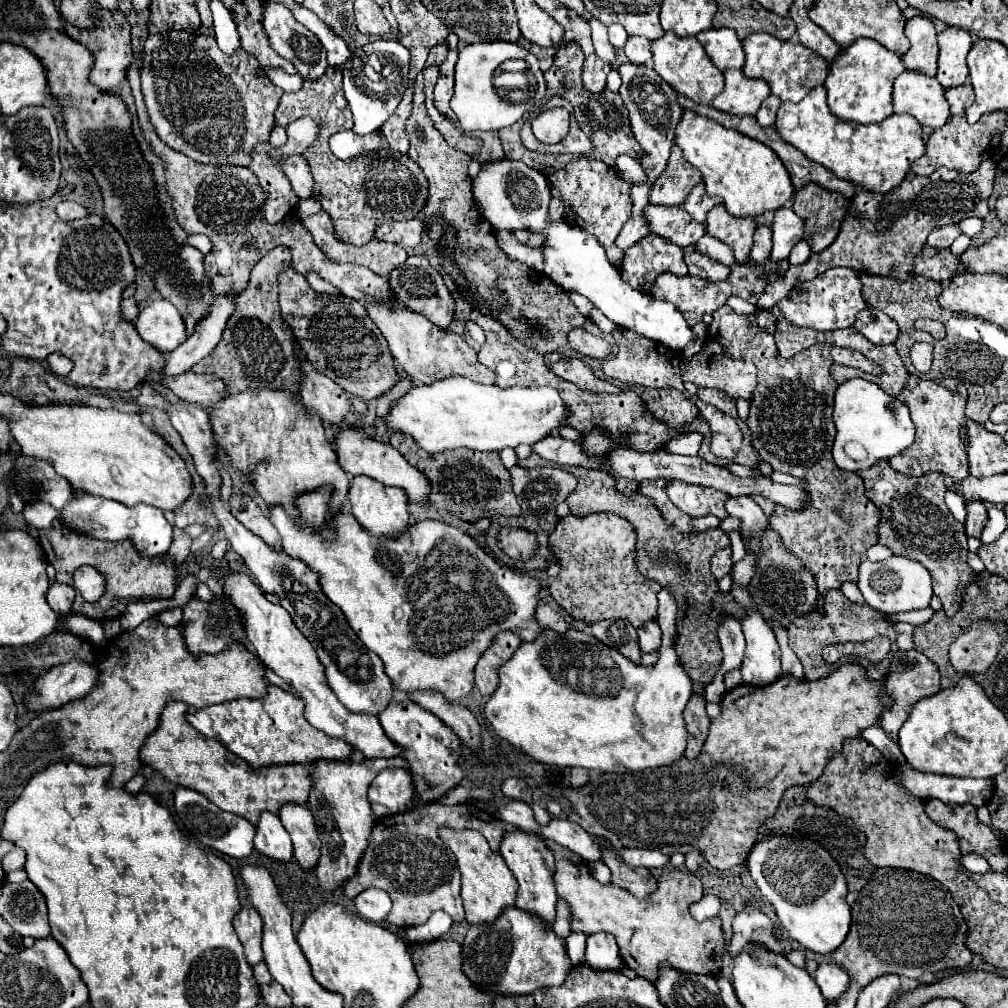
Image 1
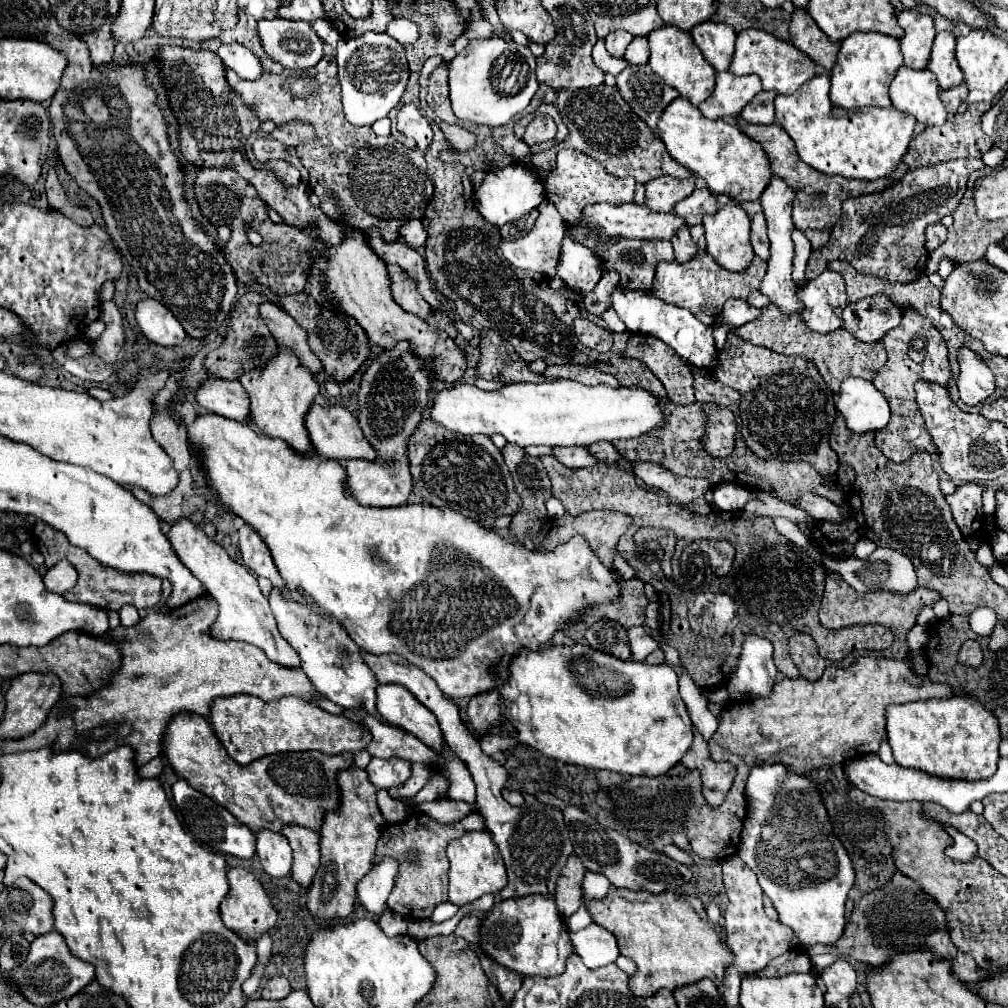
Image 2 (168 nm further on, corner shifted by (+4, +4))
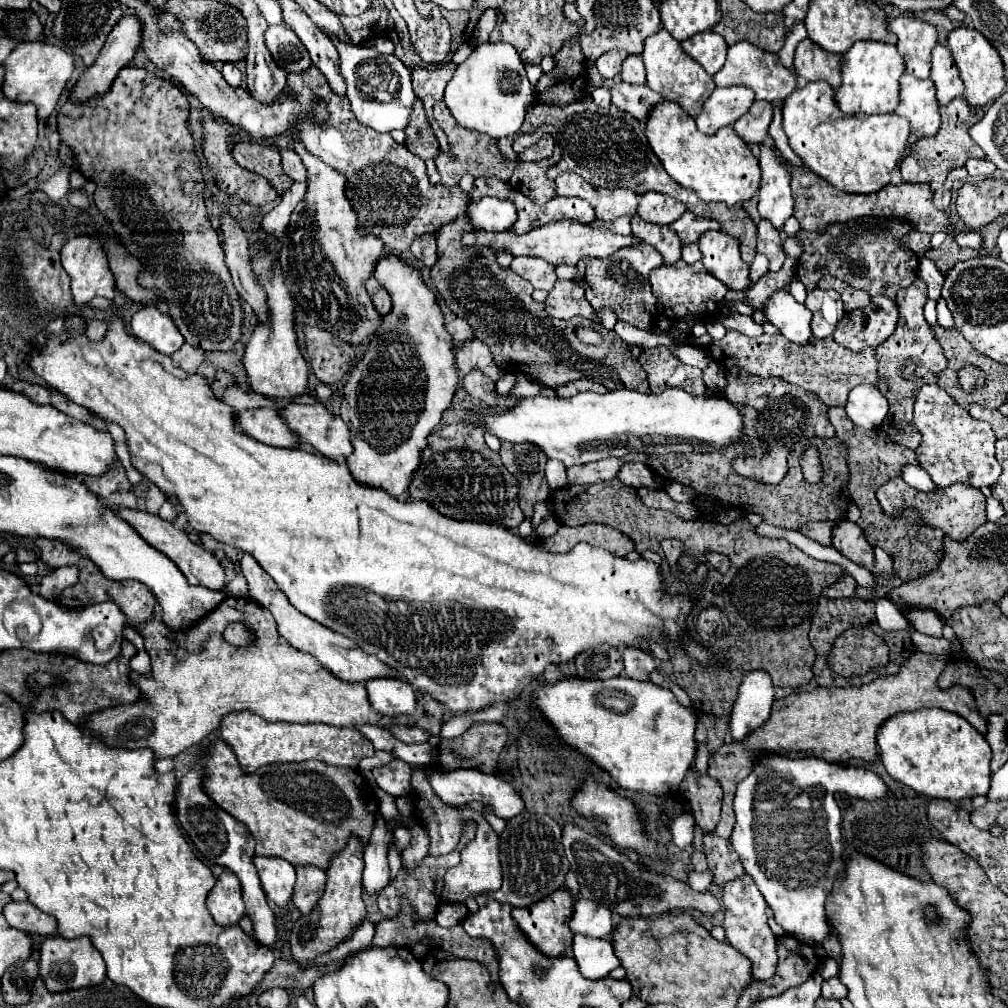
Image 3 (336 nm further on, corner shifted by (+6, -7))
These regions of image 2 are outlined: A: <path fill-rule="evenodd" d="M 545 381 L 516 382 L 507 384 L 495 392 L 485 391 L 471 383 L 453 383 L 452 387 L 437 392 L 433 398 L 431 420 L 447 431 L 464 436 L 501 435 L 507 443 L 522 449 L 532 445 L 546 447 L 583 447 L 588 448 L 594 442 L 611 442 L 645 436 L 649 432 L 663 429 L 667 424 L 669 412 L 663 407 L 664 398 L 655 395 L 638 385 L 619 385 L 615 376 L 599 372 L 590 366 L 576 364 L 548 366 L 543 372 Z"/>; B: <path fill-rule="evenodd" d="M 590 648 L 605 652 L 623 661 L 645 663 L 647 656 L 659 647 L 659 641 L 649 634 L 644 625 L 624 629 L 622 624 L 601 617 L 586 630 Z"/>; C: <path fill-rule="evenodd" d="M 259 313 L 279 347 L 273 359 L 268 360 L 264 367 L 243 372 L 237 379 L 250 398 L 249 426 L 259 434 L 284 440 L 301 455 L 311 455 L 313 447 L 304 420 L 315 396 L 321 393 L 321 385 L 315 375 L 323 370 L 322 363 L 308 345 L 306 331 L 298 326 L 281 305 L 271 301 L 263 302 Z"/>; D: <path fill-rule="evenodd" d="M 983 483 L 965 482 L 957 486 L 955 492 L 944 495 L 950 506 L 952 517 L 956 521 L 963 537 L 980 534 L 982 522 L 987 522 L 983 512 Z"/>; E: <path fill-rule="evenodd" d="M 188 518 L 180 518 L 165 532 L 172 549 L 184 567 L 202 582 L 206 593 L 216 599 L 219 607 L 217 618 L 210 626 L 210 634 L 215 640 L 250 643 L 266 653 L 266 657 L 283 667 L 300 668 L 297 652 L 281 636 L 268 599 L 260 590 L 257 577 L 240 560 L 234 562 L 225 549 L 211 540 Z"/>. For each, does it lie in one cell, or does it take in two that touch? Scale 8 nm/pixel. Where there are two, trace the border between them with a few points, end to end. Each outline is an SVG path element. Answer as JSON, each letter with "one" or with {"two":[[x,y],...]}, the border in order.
{"A":{"two":[[546,380],[556,377],[573,379],[587,385],[618,385]]},"B":{"two":[[627,629],[627,642],[632,659]]},"C":{"two":[[279,347],[288,347],[314,375]]},"D":"one","E":"one"}

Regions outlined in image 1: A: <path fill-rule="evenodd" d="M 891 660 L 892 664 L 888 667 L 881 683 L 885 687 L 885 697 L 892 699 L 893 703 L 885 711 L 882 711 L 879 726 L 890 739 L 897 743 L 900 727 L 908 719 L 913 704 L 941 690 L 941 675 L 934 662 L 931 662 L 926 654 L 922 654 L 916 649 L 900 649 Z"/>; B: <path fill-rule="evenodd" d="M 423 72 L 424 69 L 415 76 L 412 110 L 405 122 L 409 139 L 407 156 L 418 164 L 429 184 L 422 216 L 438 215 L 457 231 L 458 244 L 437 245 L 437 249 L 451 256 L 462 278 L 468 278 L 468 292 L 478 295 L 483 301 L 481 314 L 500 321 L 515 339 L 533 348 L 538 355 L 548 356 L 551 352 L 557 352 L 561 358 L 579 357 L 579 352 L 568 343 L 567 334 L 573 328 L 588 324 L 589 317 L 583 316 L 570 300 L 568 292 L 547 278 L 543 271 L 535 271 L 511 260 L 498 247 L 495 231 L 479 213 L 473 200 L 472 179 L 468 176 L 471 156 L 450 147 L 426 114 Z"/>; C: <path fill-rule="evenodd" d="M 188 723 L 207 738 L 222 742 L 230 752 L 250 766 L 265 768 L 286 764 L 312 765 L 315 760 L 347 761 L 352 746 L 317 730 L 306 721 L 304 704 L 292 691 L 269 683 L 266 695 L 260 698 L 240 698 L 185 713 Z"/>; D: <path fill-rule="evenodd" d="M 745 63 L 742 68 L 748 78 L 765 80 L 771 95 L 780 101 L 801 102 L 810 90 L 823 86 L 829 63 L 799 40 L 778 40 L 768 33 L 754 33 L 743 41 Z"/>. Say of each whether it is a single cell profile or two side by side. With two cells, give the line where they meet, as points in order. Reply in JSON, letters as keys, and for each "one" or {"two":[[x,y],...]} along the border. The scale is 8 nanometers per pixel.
{"A":"one","B":"one","C":"one","D":"one"}

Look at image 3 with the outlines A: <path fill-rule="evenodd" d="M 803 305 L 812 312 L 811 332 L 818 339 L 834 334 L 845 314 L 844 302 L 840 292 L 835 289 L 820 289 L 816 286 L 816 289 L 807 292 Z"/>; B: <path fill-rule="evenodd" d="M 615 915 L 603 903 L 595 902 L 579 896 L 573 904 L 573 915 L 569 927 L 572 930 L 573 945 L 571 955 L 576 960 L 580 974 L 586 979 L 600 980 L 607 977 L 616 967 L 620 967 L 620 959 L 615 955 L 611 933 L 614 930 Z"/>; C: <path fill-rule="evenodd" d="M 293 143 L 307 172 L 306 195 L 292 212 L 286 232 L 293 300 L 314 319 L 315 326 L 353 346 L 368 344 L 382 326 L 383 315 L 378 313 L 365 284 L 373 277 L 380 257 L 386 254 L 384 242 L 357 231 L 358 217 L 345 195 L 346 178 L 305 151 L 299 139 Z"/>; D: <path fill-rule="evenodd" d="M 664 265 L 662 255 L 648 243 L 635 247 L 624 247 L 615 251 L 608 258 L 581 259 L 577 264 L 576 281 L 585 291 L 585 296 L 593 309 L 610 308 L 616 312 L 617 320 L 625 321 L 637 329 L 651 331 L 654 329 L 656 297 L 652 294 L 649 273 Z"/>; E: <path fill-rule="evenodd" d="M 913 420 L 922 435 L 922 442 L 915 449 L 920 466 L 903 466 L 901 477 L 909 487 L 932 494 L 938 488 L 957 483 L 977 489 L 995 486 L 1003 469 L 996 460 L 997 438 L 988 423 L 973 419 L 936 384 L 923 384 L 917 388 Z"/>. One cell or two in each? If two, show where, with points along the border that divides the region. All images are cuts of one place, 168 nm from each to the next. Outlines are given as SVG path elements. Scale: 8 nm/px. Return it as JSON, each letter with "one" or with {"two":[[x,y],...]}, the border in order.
{"A":"one","B":{"two":[[574,934],[592,937],[609,937]]},"C":"one","D":"one","E":{"two":[[920,466],[929,476],[938,487]]}}

